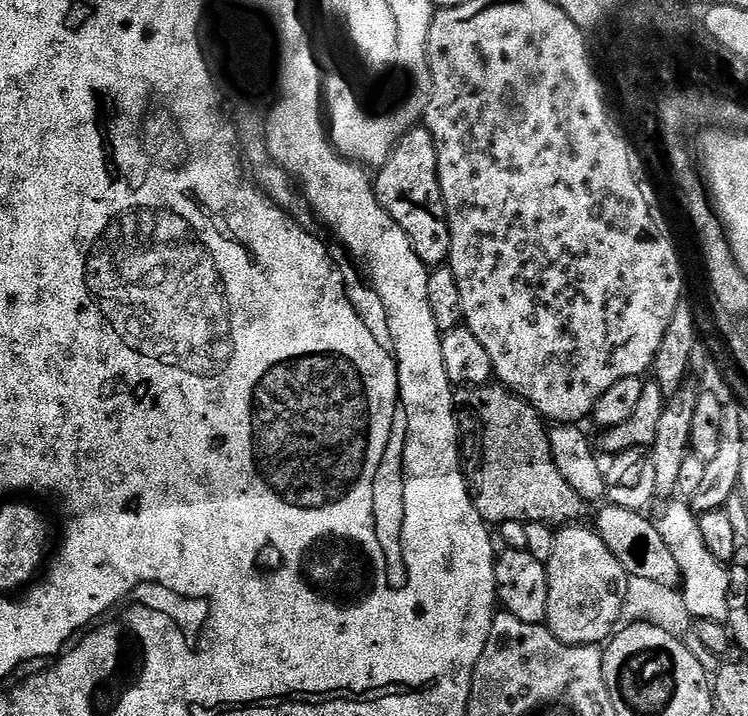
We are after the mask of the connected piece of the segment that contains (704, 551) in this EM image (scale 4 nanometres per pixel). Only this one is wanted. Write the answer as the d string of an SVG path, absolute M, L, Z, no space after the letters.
M681 499L667 501L656 525L659 533L674 555L681 576L680 591L686 602L686 608L693 619L718 621L725 623L729 614L728 594L731 588L731 575L720 560L714 558L702 539L701 526L697 513L691 505Z

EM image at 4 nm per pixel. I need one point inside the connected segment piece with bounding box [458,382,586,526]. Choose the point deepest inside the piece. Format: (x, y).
(518, 481)

